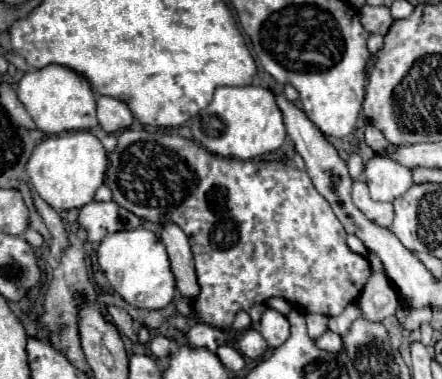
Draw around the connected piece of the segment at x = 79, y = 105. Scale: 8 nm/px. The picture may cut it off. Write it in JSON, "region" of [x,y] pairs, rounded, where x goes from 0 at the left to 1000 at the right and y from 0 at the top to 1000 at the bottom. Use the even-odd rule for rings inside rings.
{"region":[[[104,172],[81,187],[59,187],[41,219],[41,256],[77,314],[81,335],[104,356],[145,346],[195,346],[222,330],[217,319],[217,251],[195,203],[145,172]]]}

